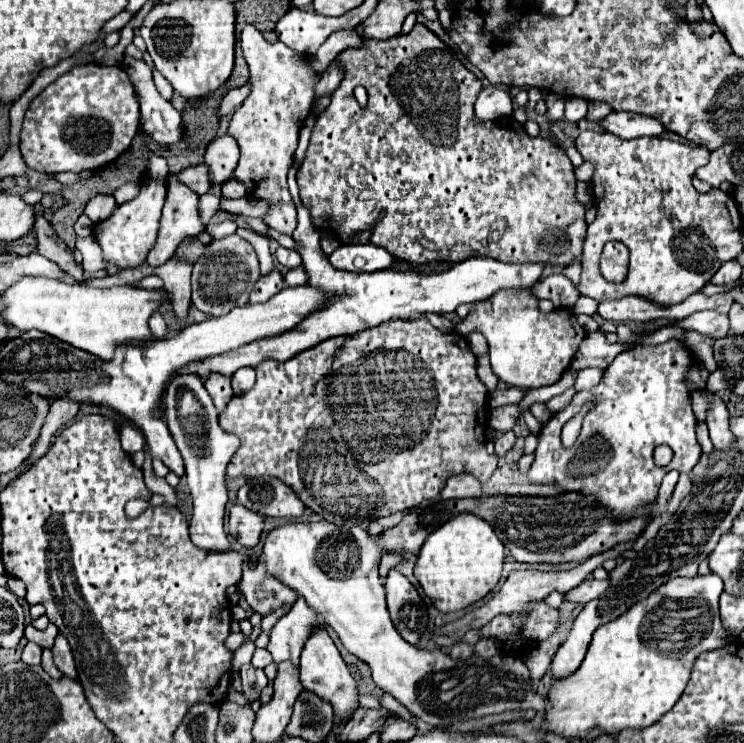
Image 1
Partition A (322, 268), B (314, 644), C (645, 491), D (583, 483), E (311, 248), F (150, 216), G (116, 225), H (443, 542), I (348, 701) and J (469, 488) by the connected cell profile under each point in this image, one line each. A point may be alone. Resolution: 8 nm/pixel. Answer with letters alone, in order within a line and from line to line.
A E
B I
C D
F G
H
J

